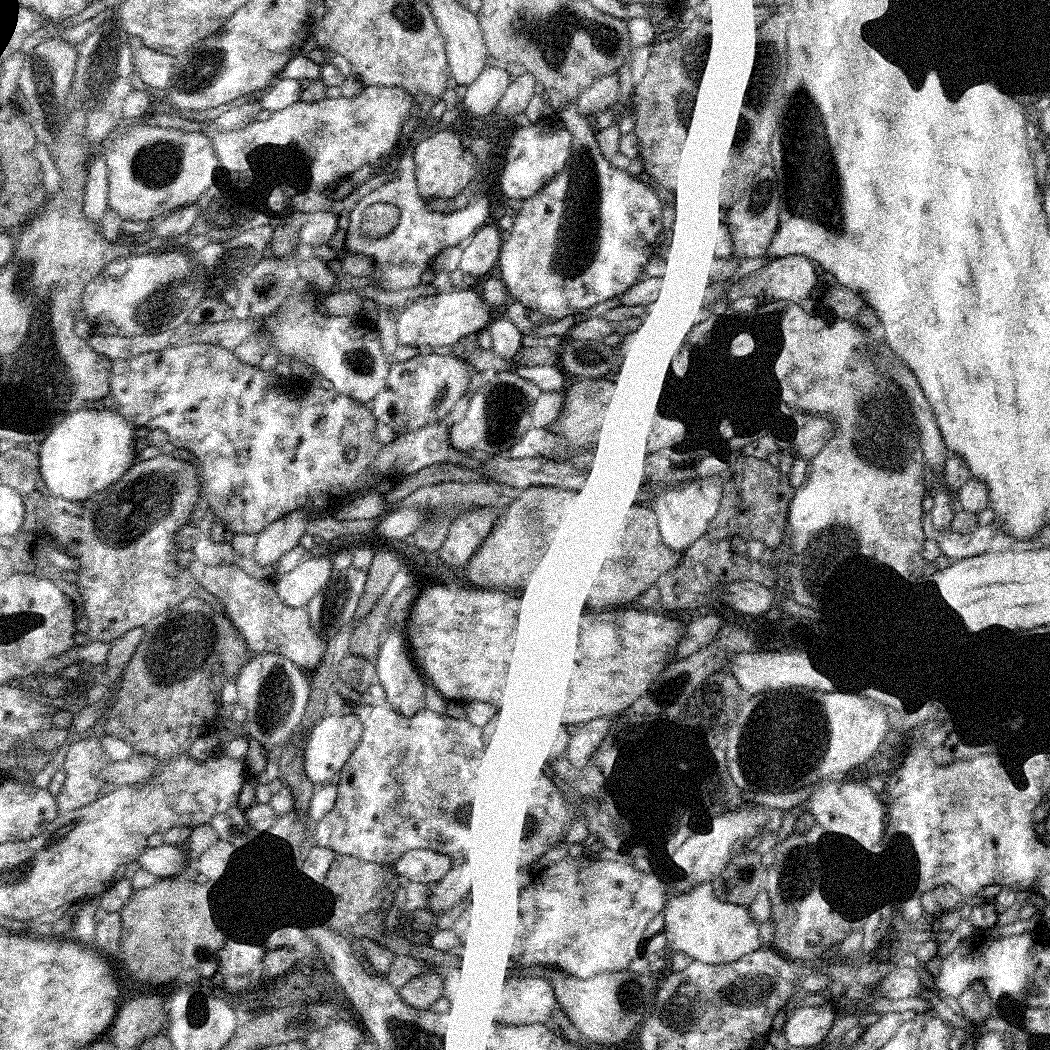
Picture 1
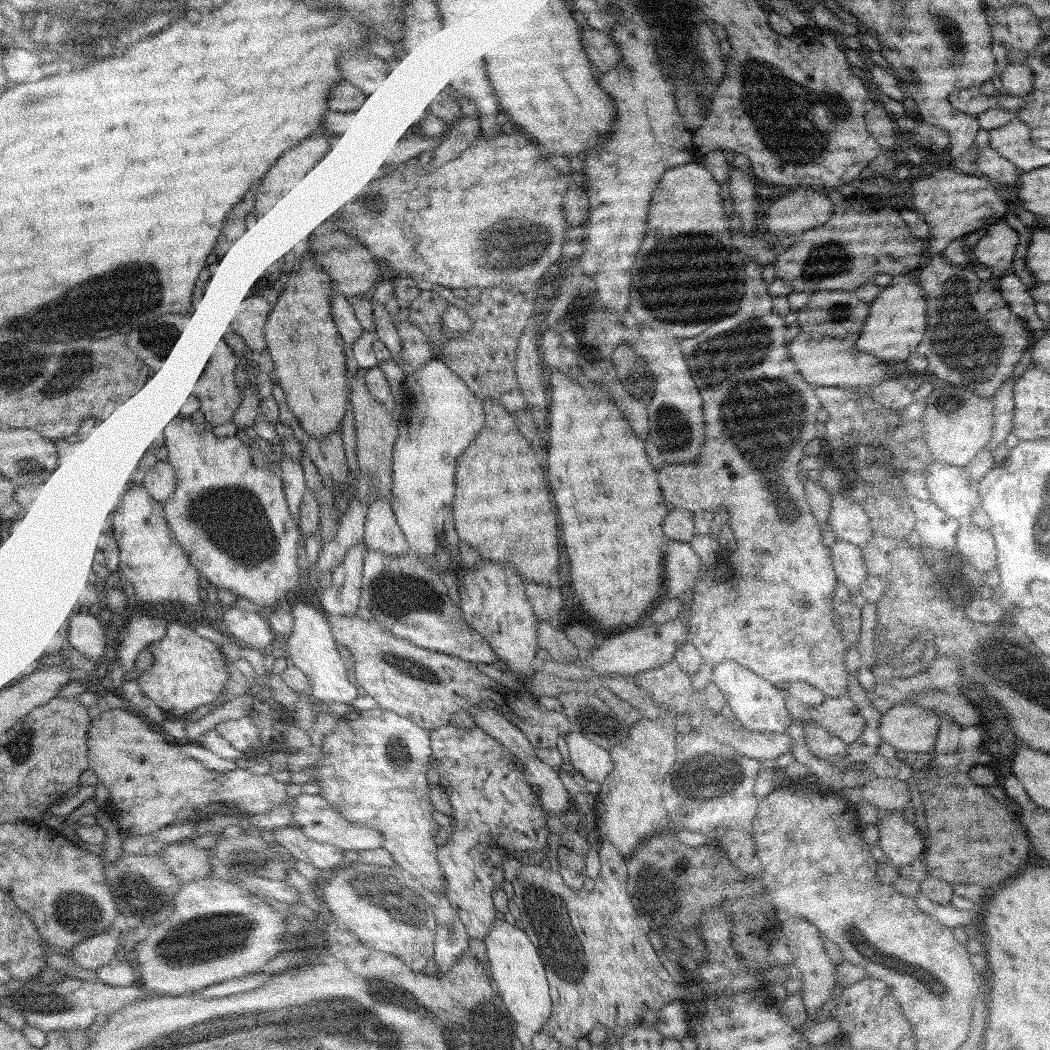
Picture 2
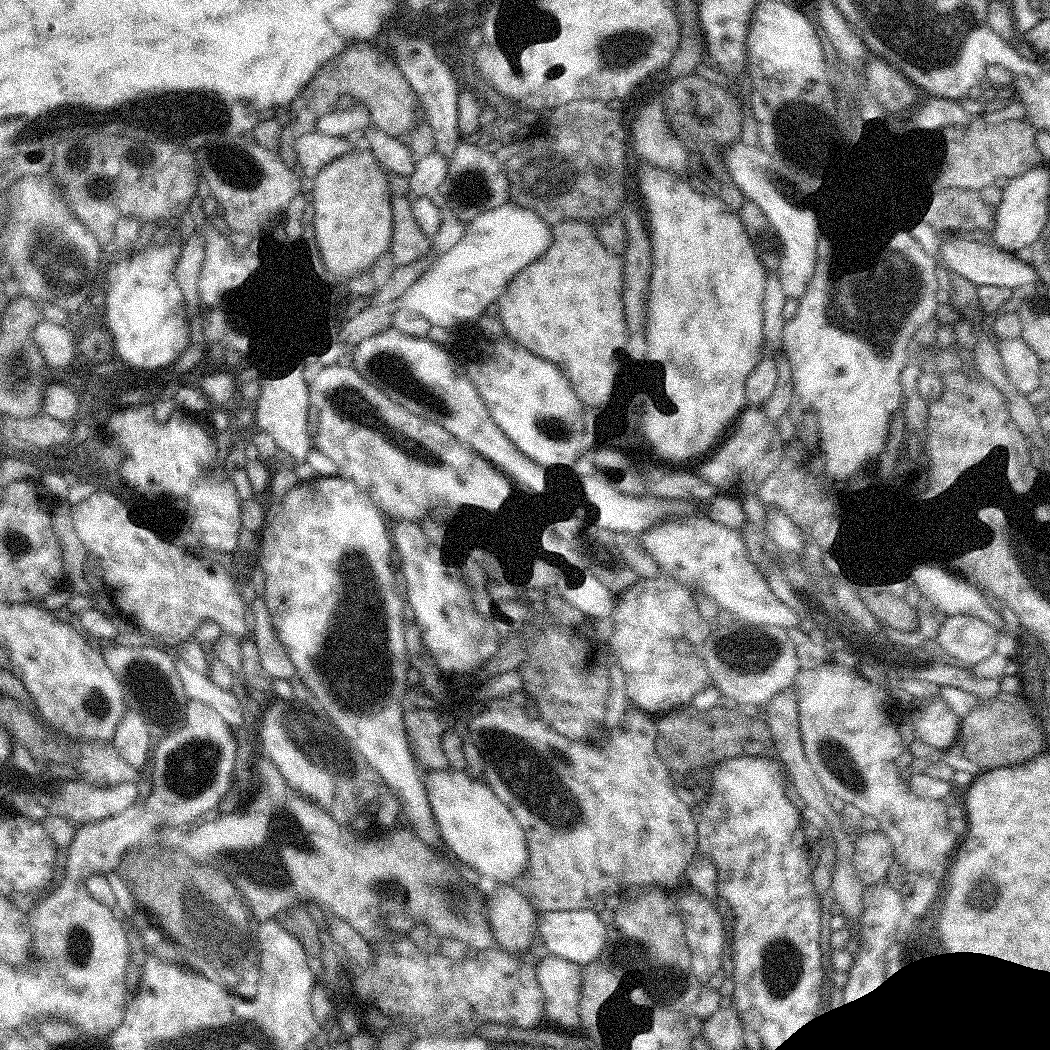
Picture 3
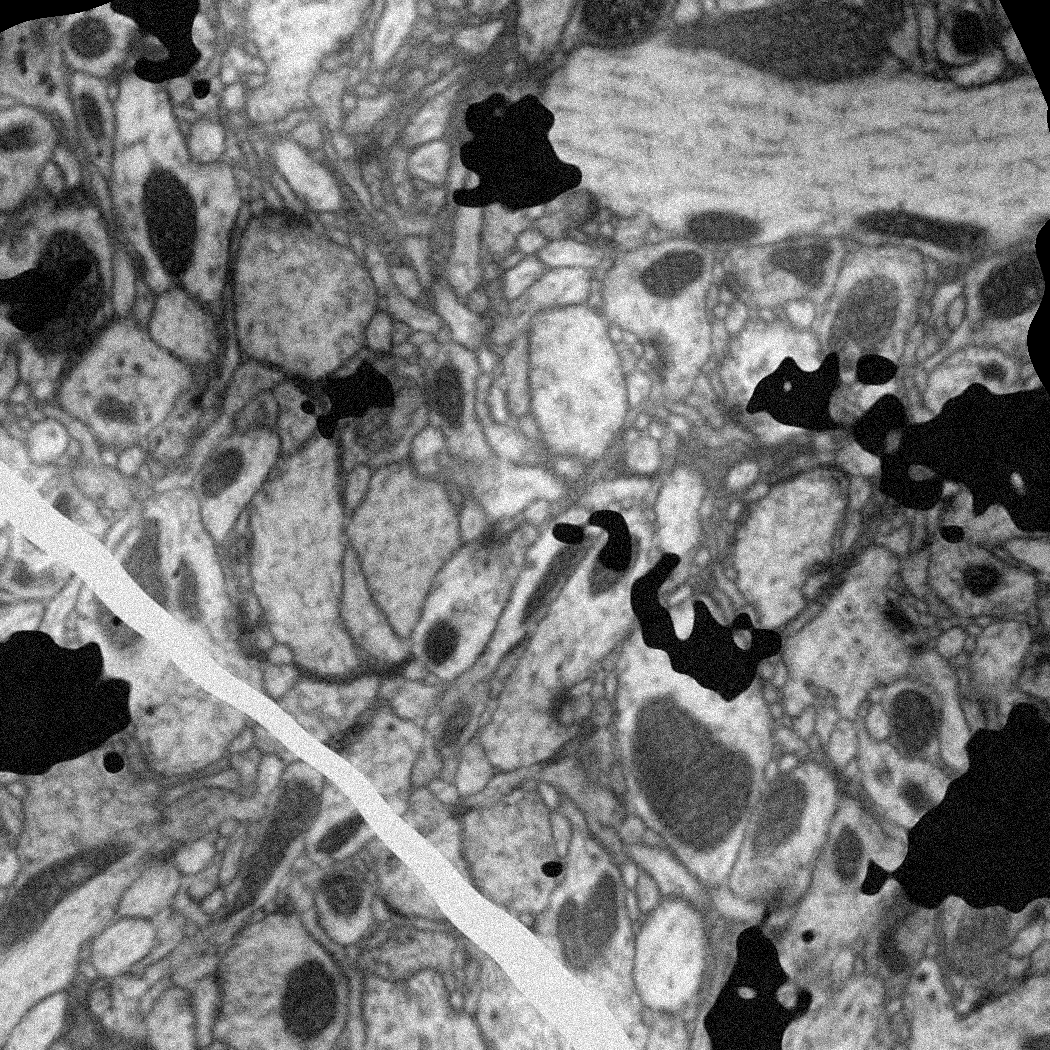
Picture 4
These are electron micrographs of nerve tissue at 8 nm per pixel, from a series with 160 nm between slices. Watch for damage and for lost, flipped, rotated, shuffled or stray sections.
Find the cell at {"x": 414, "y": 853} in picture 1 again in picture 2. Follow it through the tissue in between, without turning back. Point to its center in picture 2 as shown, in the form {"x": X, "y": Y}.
{"x": 849, "y": 562}

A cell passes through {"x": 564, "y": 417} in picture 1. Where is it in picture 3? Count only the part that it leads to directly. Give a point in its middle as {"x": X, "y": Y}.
{"x": 411, "y": 245}

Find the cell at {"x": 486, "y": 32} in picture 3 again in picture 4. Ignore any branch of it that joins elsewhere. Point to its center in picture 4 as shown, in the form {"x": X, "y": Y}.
{"x": 418, "y": 319}

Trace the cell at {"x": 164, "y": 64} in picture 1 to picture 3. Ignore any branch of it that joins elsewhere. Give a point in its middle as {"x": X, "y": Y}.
{"x": 133, "y": 738}

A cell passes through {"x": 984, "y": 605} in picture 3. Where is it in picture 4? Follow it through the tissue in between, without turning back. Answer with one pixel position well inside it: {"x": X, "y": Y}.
{"x": 150, "y": 895}

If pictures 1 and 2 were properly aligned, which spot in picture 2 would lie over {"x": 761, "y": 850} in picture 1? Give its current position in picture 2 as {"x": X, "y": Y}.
{"x": 811, "y": 298}

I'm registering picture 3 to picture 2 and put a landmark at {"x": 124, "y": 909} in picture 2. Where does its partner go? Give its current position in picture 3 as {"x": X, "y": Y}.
{"x": 146, "y": 716}

